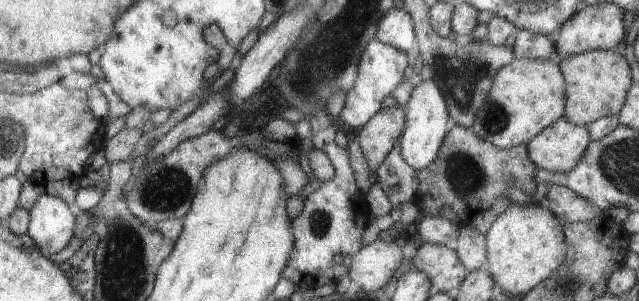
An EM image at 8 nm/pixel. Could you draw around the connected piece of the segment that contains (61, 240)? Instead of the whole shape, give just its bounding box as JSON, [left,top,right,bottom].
[27,193,76,256]

